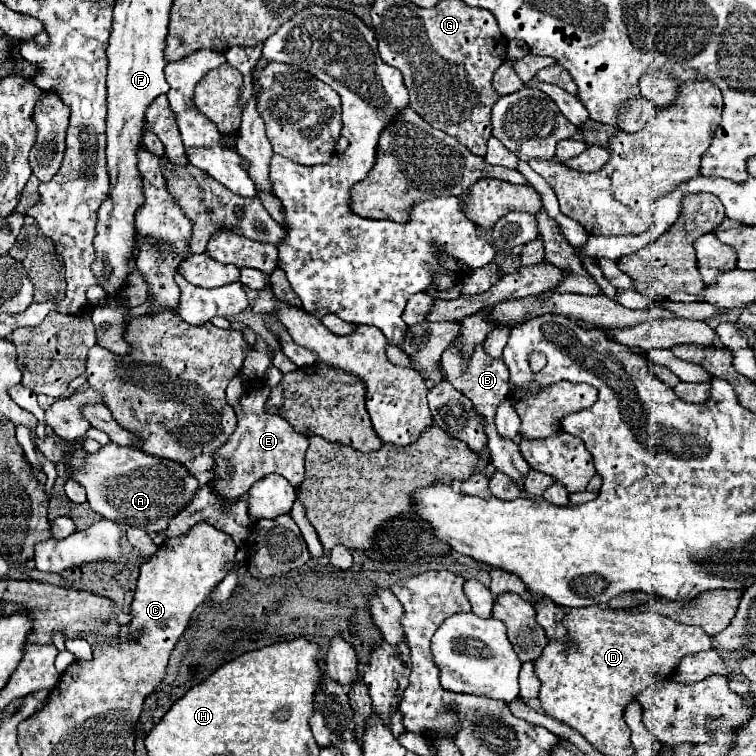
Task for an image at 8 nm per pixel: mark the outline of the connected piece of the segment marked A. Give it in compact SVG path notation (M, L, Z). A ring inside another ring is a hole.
M50 436L34 438L34 448L52 464L64 464L66 472L80 486L86 488L88 504L94 512L108 520L126 522L128 526L142 528L148 534L164 532L168 528L170 518L176 516L194 498L198 490L198 480L188 474L184 466L172 460L146 456L138 448L122 448L114 442L108 442L96 454L88 454L84 468L72 468L72 452L68 452L68 444L56 442Z

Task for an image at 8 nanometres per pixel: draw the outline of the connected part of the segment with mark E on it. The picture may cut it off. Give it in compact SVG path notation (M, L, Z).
M253 382L251 388L246 386L244 394L240 396L240 404L242 404L242 410L234 410L236 412L236 418L238 418L238 426L234 430L234 434L214 452L214 478L210 480L212 484L212 490L218 494L218 498L226 504L234 504L238 498L242 498L248 488L260 480L262 476L266 474L280 474L284 476L294 488L304 480L304 454L306 454L306 448L308 448L308 436L304 434L298 434L284 418L280 418L278 414L268 414L266 412L266 400L270 396L270 388L266 384L258 384L255 386Z

